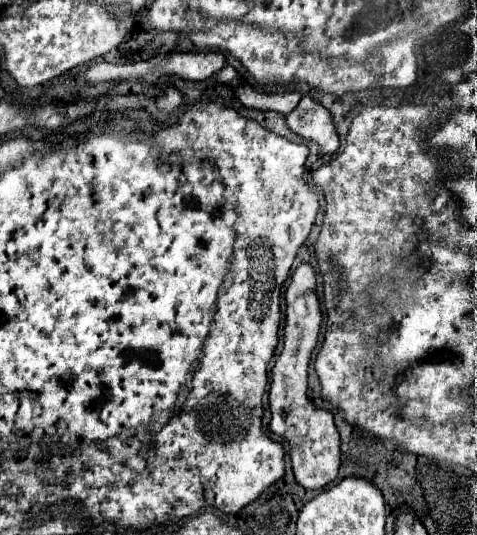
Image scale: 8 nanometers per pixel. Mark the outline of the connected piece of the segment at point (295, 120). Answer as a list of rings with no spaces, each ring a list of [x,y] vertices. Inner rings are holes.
[[[302,96],[300,104],[286,116],[286,124],[304,140],[316,142],[322,154],[330,156],[338,150],[340,142],[336,128],[332,130],[332,116],[310,96]]]

